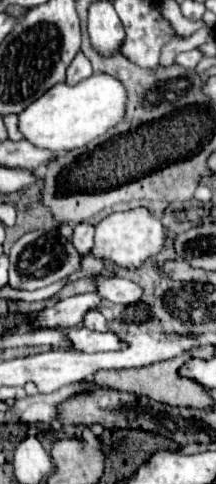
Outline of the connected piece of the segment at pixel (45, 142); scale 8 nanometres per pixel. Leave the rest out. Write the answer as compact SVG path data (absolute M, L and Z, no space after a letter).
M91 75L77 85L57 83L43 93L37 101L33 101L33 105L19 113L19 131L31 145L39 149L69 151L85 145L85 141L93 141L97 135L103 135L113 125L121 123L123 115L125 87L121 81L109 75Z

